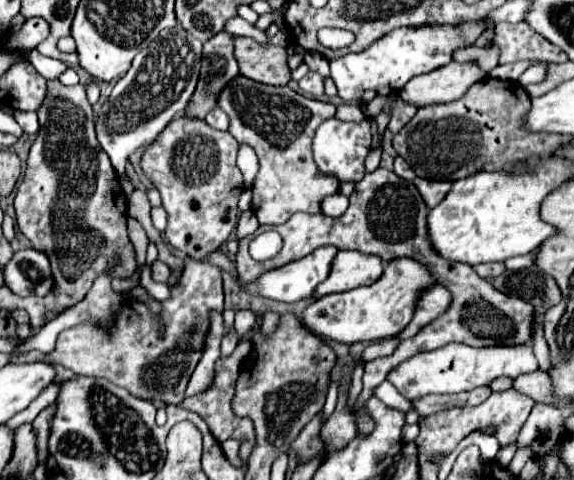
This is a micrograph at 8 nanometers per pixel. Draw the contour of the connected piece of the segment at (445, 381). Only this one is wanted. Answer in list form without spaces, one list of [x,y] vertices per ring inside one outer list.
[[[450,342],[442,348],[436,348],[430,352],[418,352],[416,356],[404,360],[386,376],[386,380],[390,380],[404,398],[414,402],[428,394],[466,392],[466,390],[474,390],[478,386],[490,386],[490,382],[500,376],[518,378],[518,376],[530,374],[534,370],[538,370],[538,362],[534,358],[532,346],[528,346],[528,344],[474,348],[474,346]]]

